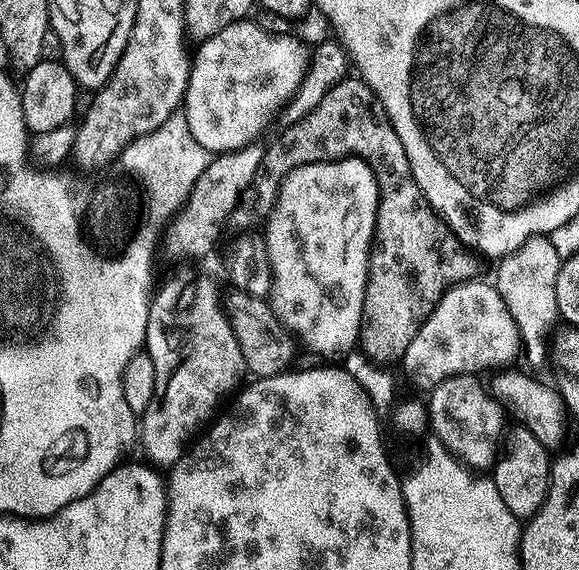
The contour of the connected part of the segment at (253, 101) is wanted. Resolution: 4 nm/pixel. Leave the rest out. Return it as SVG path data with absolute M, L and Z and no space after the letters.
M252 18L235 20L230 26L226 26L226 30L218 30L218 34L214 34L209 40L199 41L198 47L195 49L194 55L191 57L192 69L190 70L190 78L188 79L188 89L184 95L184 103L182 105L182 115L186 118L186 122L190 126L190 134L194 138L194 142L198 142L198 146L202 146L210 154L219 154L222 152L233 152L242 146L257 141L260 131L267 126L272 118L272 114L276 113L288 103L289 97L296 92L298 86L305 73L308 72L308 57L310 55L309 45L304 45L296 36L271 36L264 28L259 28L252 21Z

